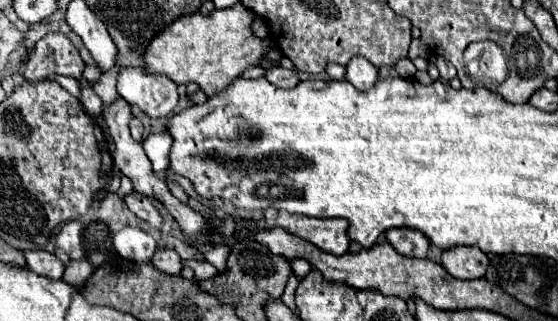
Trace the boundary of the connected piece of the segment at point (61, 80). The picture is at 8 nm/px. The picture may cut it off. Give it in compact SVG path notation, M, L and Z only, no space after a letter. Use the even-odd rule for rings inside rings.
M56 75L56 77L54 77L54 80L58 82L60 85L62 85L62 87L64 87L65 89L68 89L68 92L72 96L76 97L77 99L80 98L81 89L78 80L71 77L65 77L62 75Z

